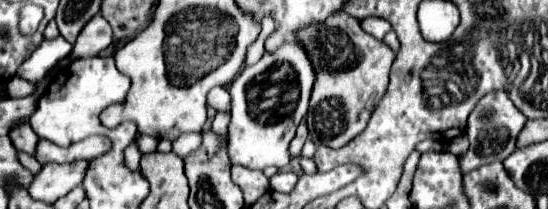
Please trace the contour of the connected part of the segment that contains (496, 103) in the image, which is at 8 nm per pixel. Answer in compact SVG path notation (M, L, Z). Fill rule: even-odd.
M496 90L496 92L488 92L480 104L476 104L476 108L472 110L468 124L466 124L466 134L470 138L470 150L464 154L464 158L460 156L460 164L464 168L464 172L470 172L482 164L494 162L494 160L506 160L514 150L516 150L516 138L520 134L520 130L524 128L526 118L524 114L512 104L512 100L508 98L508 94L504 90Z

